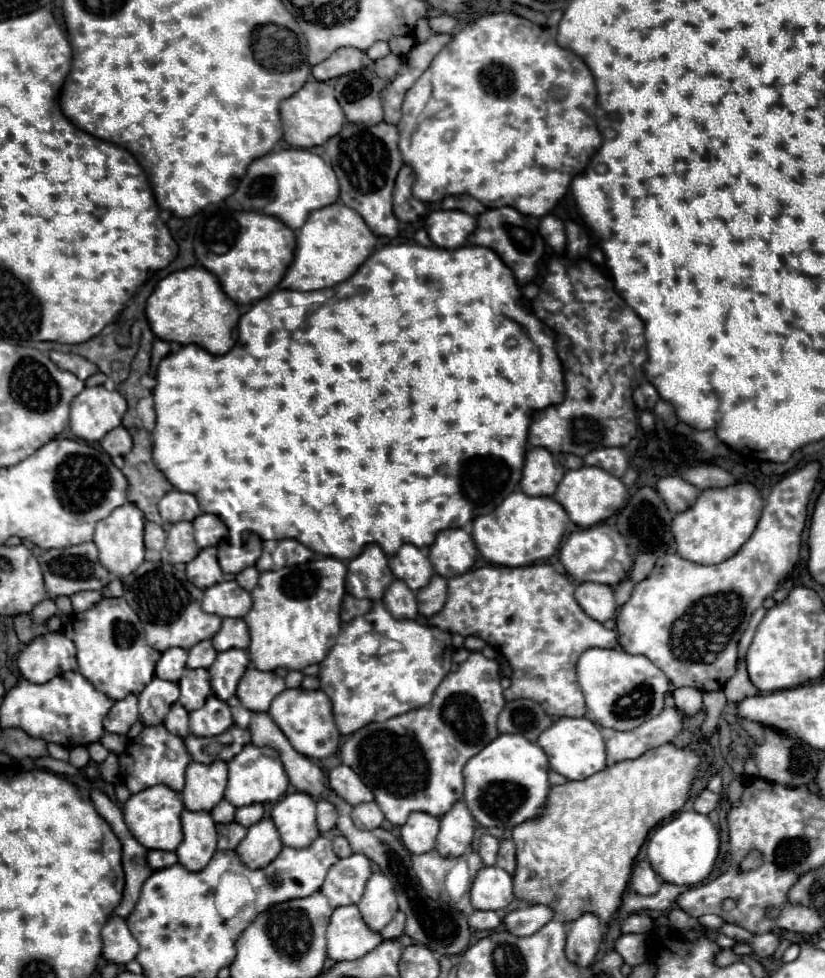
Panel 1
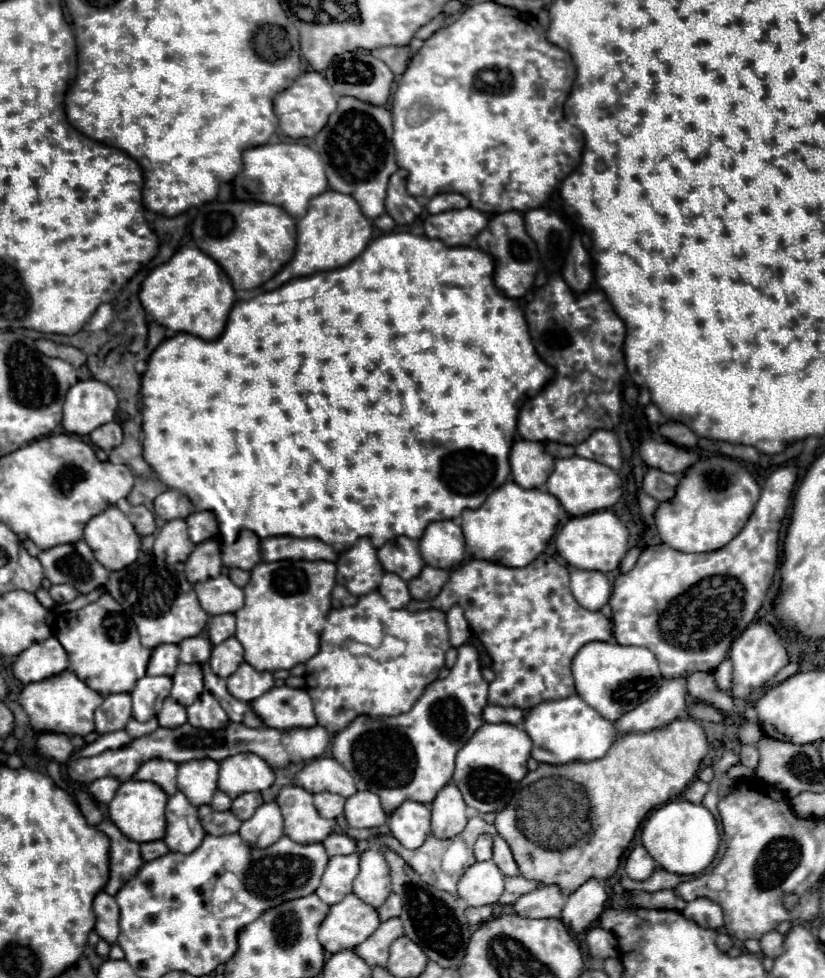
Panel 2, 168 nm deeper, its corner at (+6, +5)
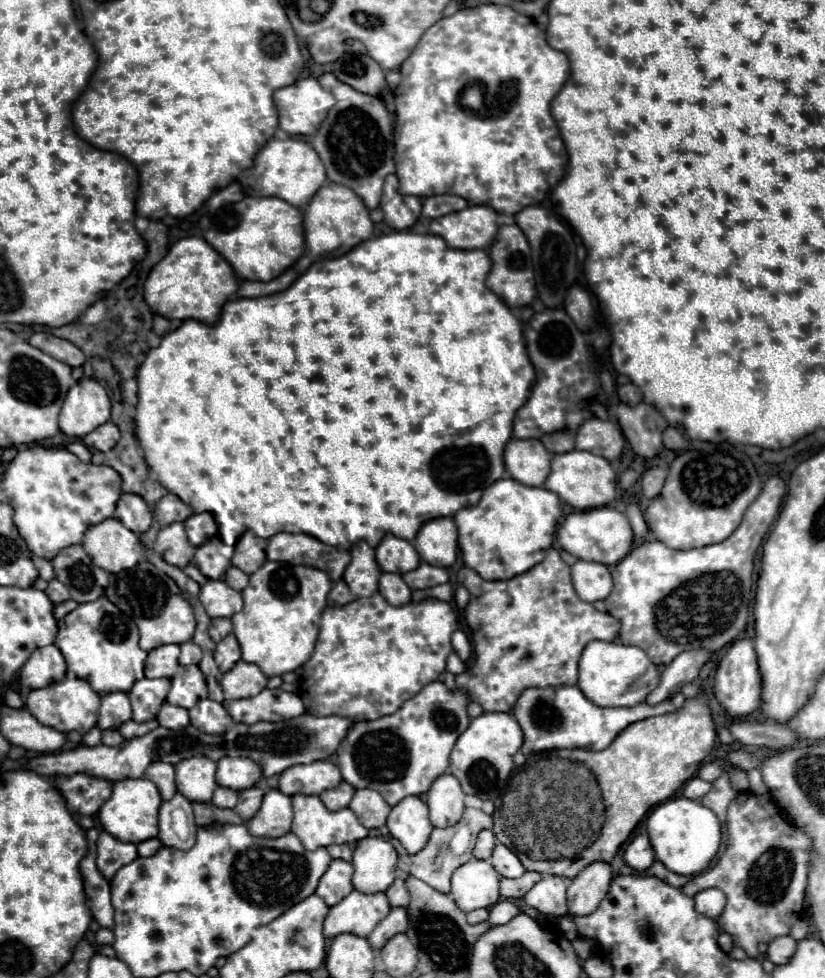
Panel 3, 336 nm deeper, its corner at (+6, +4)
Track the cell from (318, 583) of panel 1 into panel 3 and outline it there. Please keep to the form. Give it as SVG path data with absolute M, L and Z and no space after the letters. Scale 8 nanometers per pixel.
M266 561L256 573L250 575L250 583L242 591L244 609L232 617L234 635L242 647L242 659L258 665L266 677L282 675L282 673L294 671L300 665L304 665L312 655L312 649L318 637L320 615L326 607L326 597L330 593L330 587L332 587L330 577L320 569L312 569L304 565L292 567L288 563Z

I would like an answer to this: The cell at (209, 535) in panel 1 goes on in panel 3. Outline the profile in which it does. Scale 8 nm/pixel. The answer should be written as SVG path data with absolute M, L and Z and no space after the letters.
M198 513L188 517L188 521L184 521L184 527L186 527L190 543L196 547L218 533L218 525L210 513Z

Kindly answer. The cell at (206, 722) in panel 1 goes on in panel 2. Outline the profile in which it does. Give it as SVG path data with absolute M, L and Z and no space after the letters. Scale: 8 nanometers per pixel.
M204 690L200 694L200 698L186 708L188 710L188 722L196 728L204 728L204 730L220 730L228 724L228 716L222 710L222 706L218 704L218 700Z

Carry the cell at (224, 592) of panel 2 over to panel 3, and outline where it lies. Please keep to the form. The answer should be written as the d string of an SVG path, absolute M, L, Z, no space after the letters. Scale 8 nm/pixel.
M208 579L200 589L200 603L210 617L232 617L242 609L242 595L240 591L232 589L222 579L212 581Z

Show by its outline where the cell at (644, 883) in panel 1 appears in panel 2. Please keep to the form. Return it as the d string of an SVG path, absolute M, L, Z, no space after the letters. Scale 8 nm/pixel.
M636 846L626 858L626 874L632 880L646 880L656 868L656 862L644 846Z

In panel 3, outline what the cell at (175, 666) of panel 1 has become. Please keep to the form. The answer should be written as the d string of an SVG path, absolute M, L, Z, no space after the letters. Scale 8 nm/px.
M160 645L152 649L144 663L144 675L170 679L178 669L178 657L180 657L178 645Z

